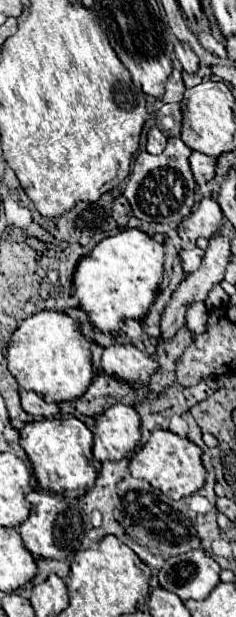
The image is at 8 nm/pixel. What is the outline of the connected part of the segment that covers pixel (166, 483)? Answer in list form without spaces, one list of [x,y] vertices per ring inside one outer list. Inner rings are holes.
[[[153,430],[147,444],[137,450],[129,460],[129,470],[135,478],[147,480],[173,500],[181,500],[195,494],[205,484],[205,468],[201,464],[201,448],[187,438],[181,438],[169,430]]]

